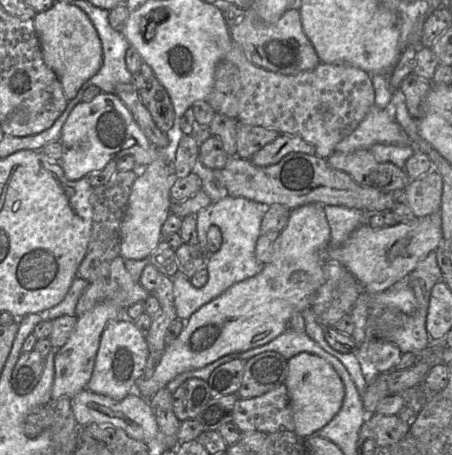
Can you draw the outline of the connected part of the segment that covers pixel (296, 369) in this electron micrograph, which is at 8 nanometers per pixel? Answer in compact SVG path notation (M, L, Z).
M307 352L287 360L287 387L293 412L294 432L307 438L324 427L341 409L345 396L343 382L334 368L323 358Z

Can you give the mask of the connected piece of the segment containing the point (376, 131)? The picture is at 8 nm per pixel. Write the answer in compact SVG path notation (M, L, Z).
M374 105L357 128L336 145L335 151L369 149L377 143L412 146L413 141L387 110Z

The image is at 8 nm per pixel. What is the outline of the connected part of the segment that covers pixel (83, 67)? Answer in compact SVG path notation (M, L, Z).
M55 2L50 9L37 13L33 22L45 64L56 74L68 101L75 98L84 83L92 78L102 66L102 45L93 23L79 7L65 2Z

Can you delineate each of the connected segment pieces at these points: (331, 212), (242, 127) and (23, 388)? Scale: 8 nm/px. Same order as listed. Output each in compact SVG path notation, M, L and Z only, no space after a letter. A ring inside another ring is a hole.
M324 205L323 209L331 231L330 245L343 244L358 226L365 224L365 212L360 209L335 205Z
M239 122L236 135L236 156L250 160L256 152L273 142L279 135L279 132L272 129Z
M37 351L22 352L11 374L11 386L18 395L31 392L44 369L45 357Z

